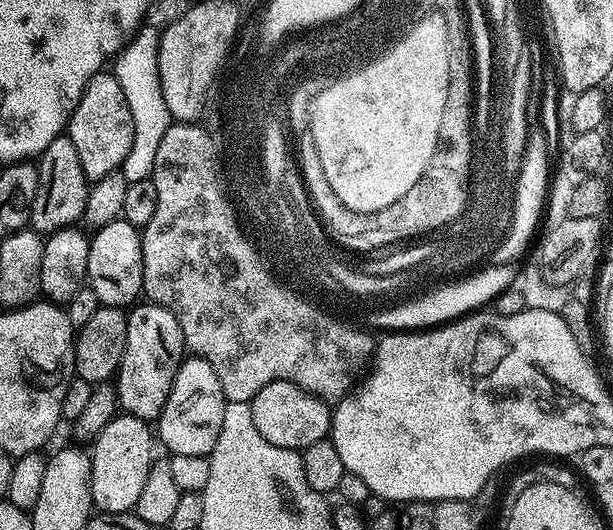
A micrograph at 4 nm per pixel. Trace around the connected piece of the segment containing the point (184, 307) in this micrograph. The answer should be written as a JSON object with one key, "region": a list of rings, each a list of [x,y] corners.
{"region":[[[194,121],[172,122],[157,146],[150,176],[157,189],[157,201],[149,225],[141,231],[142,294],[177,317],[186,350],[213,365],[213,373],[217,373],[228,403],[250,404],[253,396],[273,381],[289,381],[328,405],[338,403],[356,386],[373,352],[367,347],[307,347],[307,307],[291,299],[291,295],[283,295],[275,283],[270,283],[267,275],[259,271],[259,263],[255,263],[255,255],[251,255],[247,243],[235,235],[231,215],[227,215],[227,207],[223,207],[223,199],[219,199],[219,191],[215,191],[211,180],[208,154],[207,139],[203,139],[203,131],[195,131]]]}

